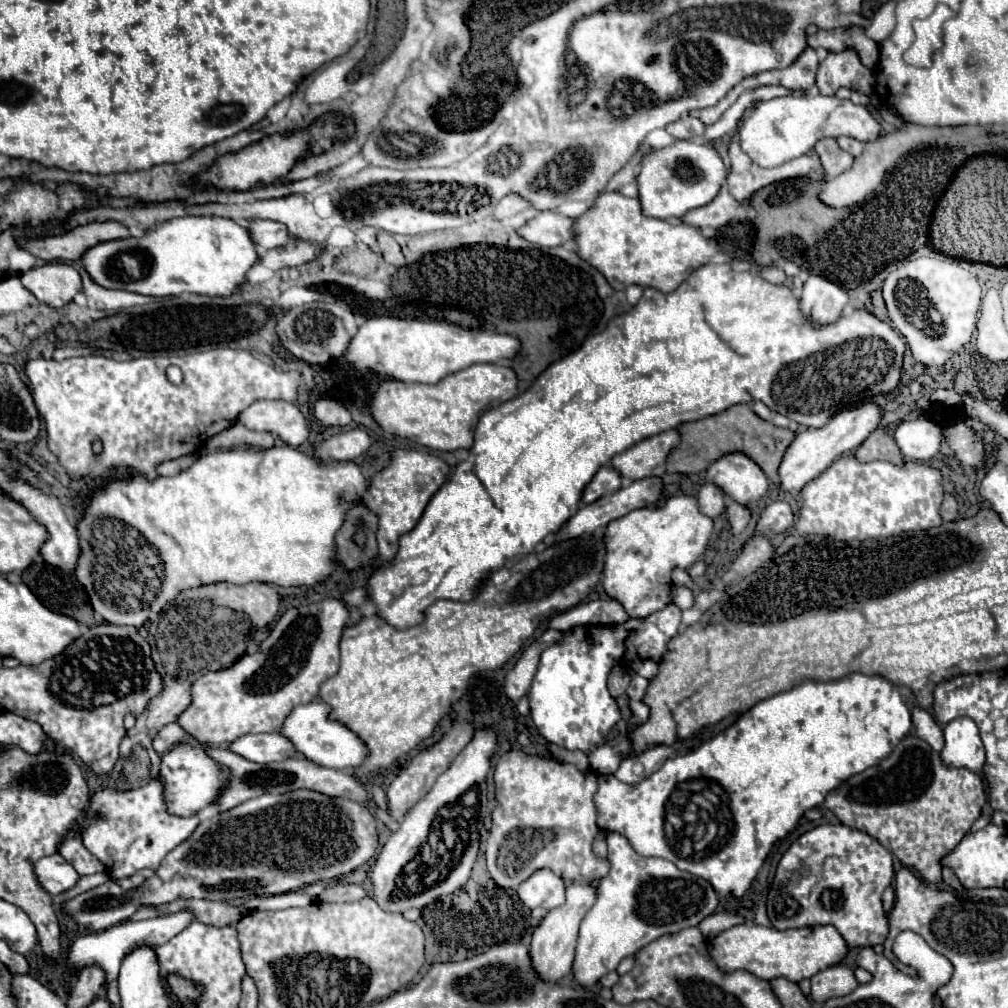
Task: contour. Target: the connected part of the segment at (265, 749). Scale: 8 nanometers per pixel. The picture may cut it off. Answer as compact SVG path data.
M279 732L273 734L247 734L231 744L231 750L251 762L281 762L295 756L295 746Z

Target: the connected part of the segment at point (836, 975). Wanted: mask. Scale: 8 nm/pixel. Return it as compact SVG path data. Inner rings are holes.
M831 966L811 978L811 996L817 1004L823 1004L823 1000L845 996L853 992L859 986L853 968L849 966Z

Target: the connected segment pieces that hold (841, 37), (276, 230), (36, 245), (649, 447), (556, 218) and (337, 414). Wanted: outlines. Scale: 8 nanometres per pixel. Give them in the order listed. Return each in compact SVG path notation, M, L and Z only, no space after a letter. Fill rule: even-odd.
M847 26L847 28L835 28L835 30L819 30L813 36L807 36L807 44L811 48L823 46L829 52L843 52L843 50L855 50L859 60L873 68L879 58L879 46L875 48L875 42L865 34L861 26Z
M251 220L249 232L251 232L255 244L265 250L287 246L291 240L287 226L281 222L273 222L273 220Z
M93 222L89 226L79 226L63 236L49 236L41 240L21 240L21 246L45 262L55 262L55 260L77 262L89 248L101 242L121 240L129 236L131 236L129 228L119 222L103 222L103 224Z
M667 430L645 438L629 450L617 454L611 464L623 478L641 480L647 476L661 476L666 473L665 463L669 452L679 444L679 430Z
M539 212L527 226L519 230L519 234L537 246L561 246L563 242L575 238L573 222L573 218L555 212Z
M317 400L315 416L325 426L345 426L351 422L351 412L337 400Z

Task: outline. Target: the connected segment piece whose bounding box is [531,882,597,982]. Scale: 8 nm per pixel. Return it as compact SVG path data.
M573 882L567 886L567 902L559 908L553 908L547 912L547 916L541 920L541 924L533 932L531 940L531 958L535 964L535 970L543 980L557 982L565 974L571 972L573 960L575 960L575 946L579 938L579 924L587 910L595 904L597 900L597 888L591 886L589 882Z

